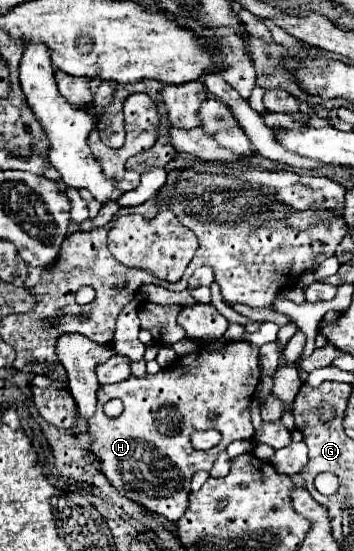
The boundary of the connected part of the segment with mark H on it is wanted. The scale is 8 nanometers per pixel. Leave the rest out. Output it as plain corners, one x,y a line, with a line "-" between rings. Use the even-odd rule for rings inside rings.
244,340
228,342
222,348
198,348
190,354
180,356
174,366
162,368
158,374
144,374
140,378
128,376
120,384
100,386
98,388
98,404
94,416
88,420
92,432
90,450
102,464
102,474
108,482
128,500
148,508
164,516
166,520
180,520
180,516
188,508
188,494
190,494
190,480
192,474
198,470
210,470
216,456
226,450
226,446
234,440
252,438
254,428
250,422
250,402
254,398
256,386
260,382
260,364
258,364
258,346
248,344
-
110,398
120,398
124,402
124,412
120,418
112,420
104,414
102,406
-
208,412
218,412
216,420
208,418
-
196,430
218,430
222,440
212,450
194,450
190,444
190,434

